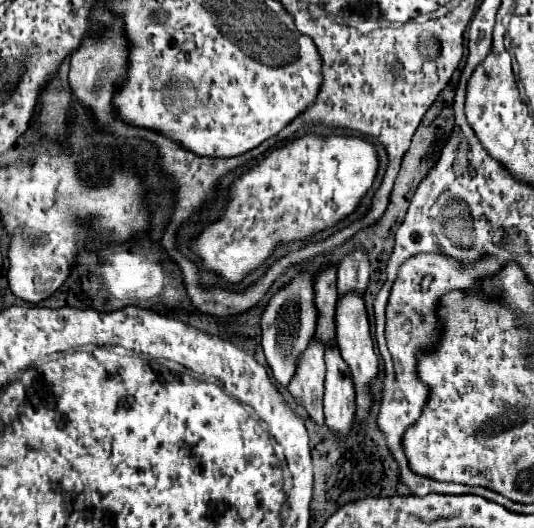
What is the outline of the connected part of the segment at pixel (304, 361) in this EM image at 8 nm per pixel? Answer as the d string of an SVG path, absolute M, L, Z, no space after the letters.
M311 337L311 345L299 357L299 369L295 369L295 377L289 383L291 395L301 401L309 413L309 417L323 425L323 391L325 391L325 361L323 361L323 345Z

